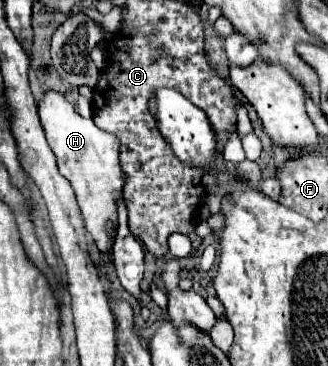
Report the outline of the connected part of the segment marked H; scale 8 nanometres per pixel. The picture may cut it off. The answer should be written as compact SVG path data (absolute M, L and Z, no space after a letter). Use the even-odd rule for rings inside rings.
M47 91L45 99L39 103L39 117L45 129L49 147L57 159L59 173L71 183L75 189L85 227L93 237L95 245L101 253L111 257L113 239L111 231L117 231L117 203L123 197L125 173L119 165L119 139L111 133L99 129L93 121L83 119L75 107L65 99L65 95Z

